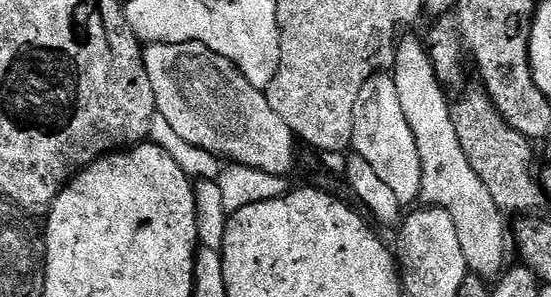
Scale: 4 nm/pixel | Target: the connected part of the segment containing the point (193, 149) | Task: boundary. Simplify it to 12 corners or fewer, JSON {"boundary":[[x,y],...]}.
{"boundary":[[158,112],[150,141],[192,180],[217,179],[228,215],[288,193],[282,174],[224,165]]}

